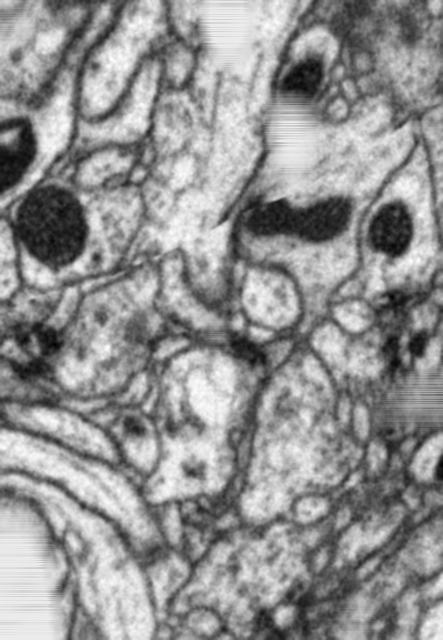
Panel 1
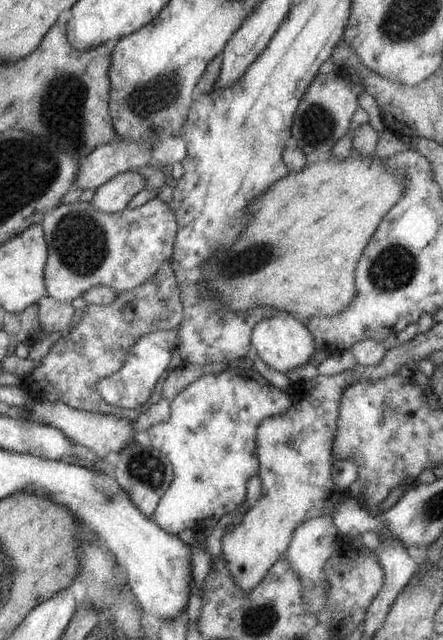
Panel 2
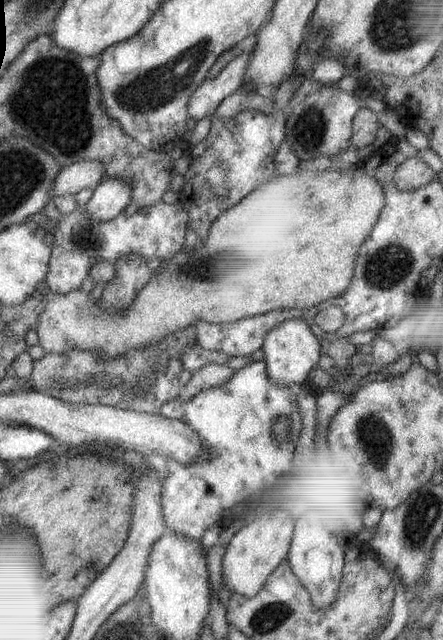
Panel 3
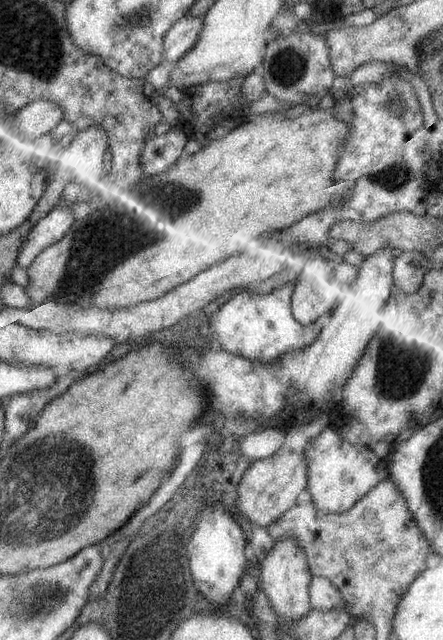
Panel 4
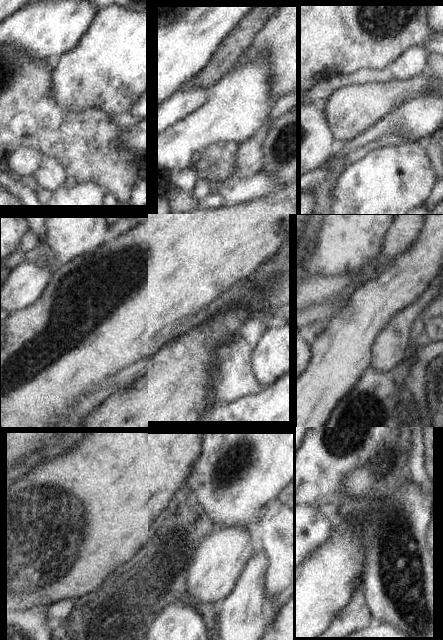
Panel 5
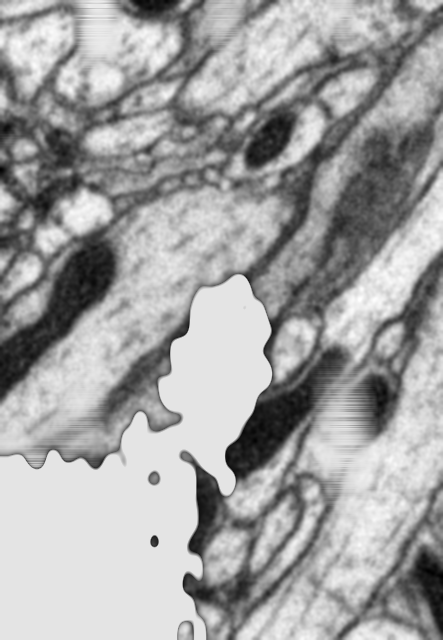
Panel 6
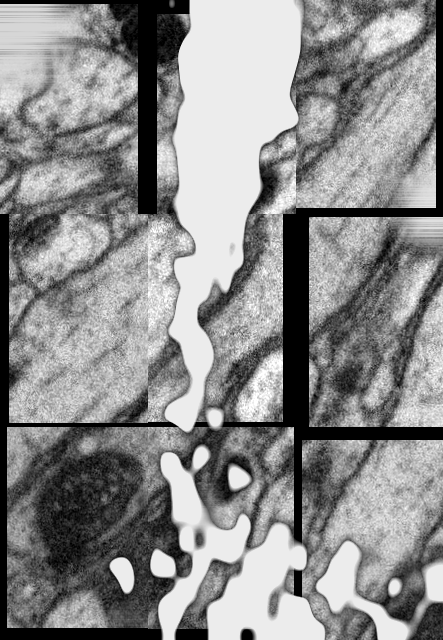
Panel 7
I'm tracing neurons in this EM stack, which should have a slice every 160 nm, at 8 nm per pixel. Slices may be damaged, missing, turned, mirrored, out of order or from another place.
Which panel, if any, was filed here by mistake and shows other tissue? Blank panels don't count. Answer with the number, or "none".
none

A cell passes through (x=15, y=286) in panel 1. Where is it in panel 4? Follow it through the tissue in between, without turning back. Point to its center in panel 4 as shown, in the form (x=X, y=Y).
(x=5, y=183)

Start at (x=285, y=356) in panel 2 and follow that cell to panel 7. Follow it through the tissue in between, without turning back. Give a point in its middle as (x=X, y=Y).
(x=256, y=408)

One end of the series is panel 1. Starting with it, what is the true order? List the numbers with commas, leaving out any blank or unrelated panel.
1, 2, 3, 4, 5, 6, 7

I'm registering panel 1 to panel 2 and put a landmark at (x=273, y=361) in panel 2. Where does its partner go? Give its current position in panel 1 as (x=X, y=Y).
(x=269, y=331)

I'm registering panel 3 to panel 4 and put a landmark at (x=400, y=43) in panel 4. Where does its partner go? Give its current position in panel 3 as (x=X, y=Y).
(x=421, y=122)

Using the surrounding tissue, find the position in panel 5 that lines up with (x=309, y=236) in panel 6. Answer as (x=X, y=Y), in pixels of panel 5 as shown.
(x=301, y=260)

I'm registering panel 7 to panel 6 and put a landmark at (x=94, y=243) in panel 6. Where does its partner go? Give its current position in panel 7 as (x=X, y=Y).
(x=93, y=260)

